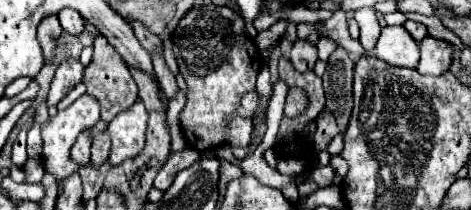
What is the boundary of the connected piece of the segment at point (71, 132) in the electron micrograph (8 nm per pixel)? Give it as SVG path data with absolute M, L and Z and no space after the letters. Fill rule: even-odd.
M84 94L70 108L58 112L56 118L50 118L48 126L44 126L42 160L44 168L52 172L58 178L58 182L80 168L70 160L70 146L74 144L76 134L88 128L90 124L96 124L98 120L100 120L98 102L92 96Z

